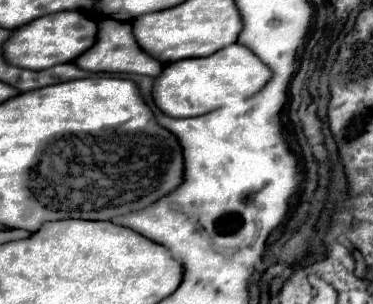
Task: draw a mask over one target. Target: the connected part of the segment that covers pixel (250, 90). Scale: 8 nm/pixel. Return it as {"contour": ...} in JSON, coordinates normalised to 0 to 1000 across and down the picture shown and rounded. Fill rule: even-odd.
{"contour":[[[627,141],[558,188],[488,194],[440,214],[434,240],[413,260],[408,332],[450,385],[531,385],[617,339],[622,326],[660,326],[692,306],[713,266],[724,266],[724,227],[665,155]]]}

